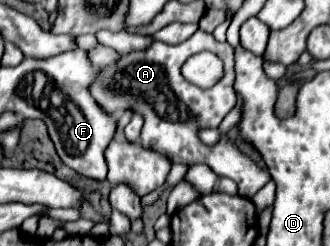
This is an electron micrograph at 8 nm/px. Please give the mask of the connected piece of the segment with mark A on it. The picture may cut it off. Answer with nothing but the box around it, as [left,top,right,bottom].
[88,30,270,199]

